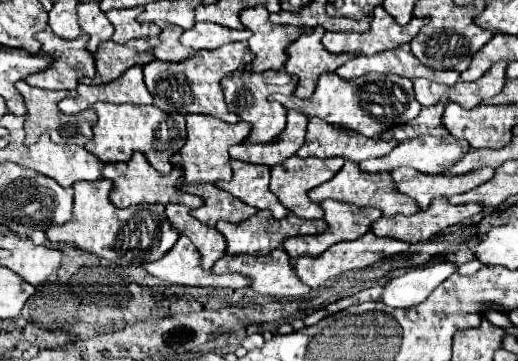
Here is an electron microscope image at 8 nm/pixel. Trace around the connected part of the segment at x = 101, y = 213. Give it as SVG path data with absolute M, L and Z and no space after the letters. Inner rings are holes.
M79 181L73 185L73 217L63 225L51 225L47 229L49 241L71 241L81 251L105 257L117 265L143 265L161 259L179 239L179 233L171 227L163 205L133 205L119 209L109 201L111 181Z

